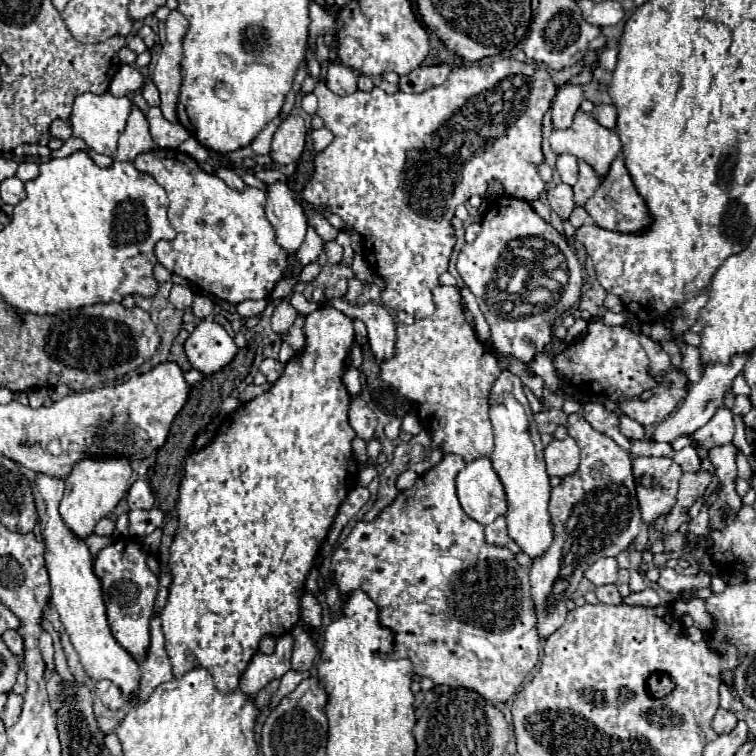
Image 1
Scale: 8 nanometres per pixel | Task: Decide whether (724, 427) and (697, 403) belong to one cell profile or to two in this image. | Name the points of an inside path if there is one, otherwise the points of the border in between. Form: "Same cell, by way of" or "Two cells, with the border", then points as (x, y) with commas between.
Two cells, with the border (671, 443), (678, 436), (691, 434), (693, 431), (704, 426), (704, 424), (707, 424), (716, 413), (716, 410), (723, 405)

